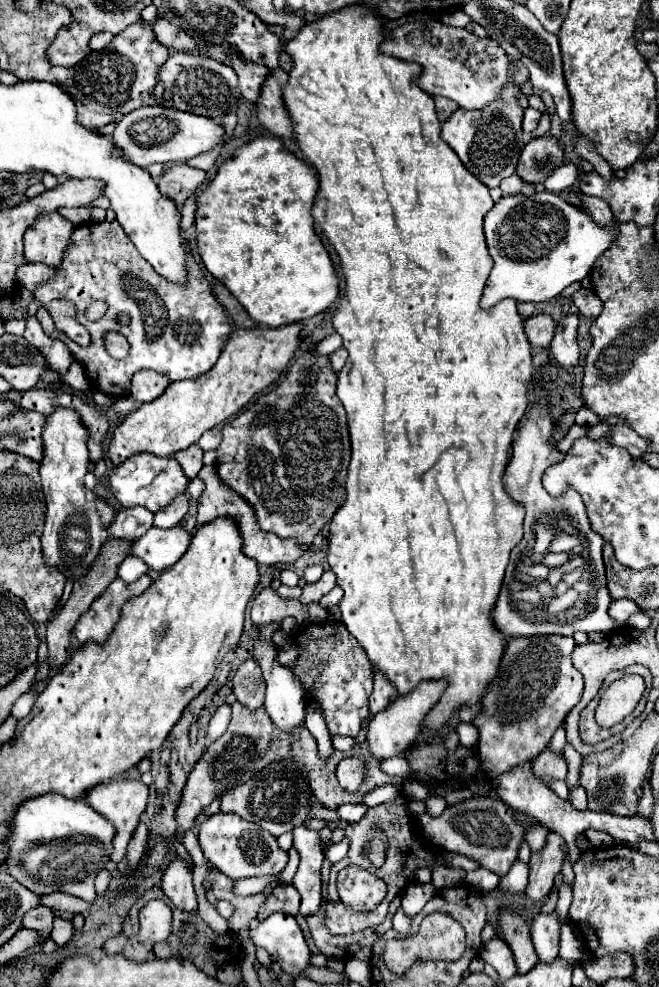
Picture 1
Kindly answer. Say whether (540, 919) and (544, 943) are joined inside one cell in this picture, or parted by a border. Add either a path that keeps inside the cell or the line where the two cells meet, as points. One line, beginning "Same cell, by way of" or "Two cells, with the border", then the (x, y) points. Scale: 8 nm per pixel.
Same cell, by way of (540, 931)

